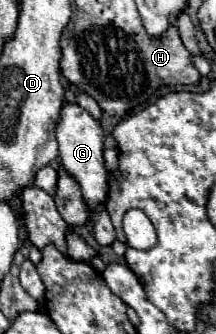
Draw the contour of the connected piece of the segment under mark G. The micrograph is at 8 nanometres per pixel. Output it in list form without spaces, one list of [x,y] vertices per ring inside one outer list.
[[[63,105],[61,119],[57,125],[57,141],[59,141],[59,163],[67,173],[79,183],[81,195],[89,213],[107,201],[107,169],[103,159],[103,129],[99,121],[95,121],[83,107],[79,105]]]

